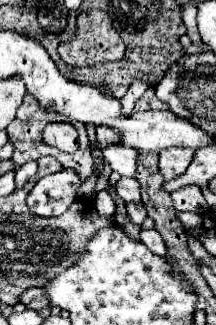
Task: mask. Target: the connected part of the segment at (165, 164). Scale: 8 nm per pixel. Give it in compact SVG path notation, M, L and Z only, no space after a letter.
M165 148L159 152L159 172L165 180L173 180L175 176L181 176L187 166L193 160L195 150L191 148Z

